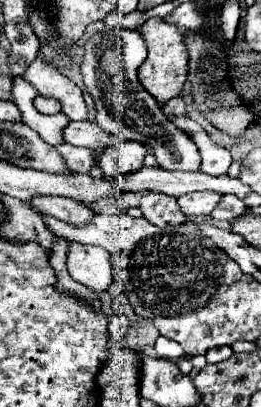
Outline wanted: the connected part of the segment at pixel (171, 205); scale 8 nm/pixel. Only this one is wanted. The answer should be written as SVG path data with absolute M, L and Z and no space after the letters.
M144 193L140 209L144 217L154 223L156 227L166 225L182 225L188 221L188 217L178 207L178 201L174 197L166 197L160 193Z

